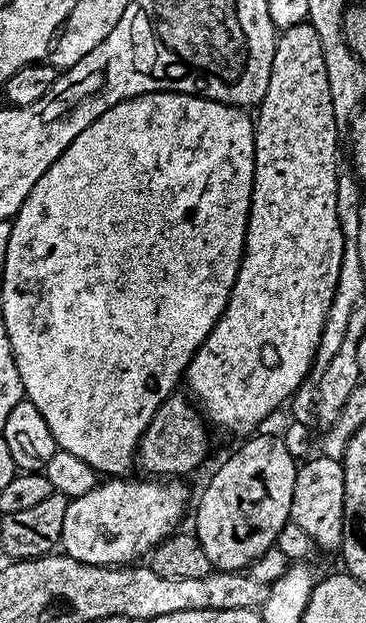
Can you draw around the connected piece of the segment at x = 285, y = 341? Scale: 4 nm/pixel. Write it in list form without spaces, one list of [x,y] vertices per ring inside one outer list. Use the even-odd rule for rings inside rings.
[[[308,21],[284,30],[276,37],[269,88],[257,107],[257,113],[259,118],[257,114],[254,119],[255,179],[251,193],[251,221],[247,224],[243,259],[225,312],[197,348],[185,375],[185,386],[192,390],[190,393],[201,407],[206,421],[212,427],[224,426],[229,433],[242,436],[254,435],[260,429],[258,426],[286,398],[287,401],[294,399],[301,384],[306,383],[341,272],[337,214],[341,170],[335,167],[339,162],[341,130],[335,124],[333,104],[330,103],[321,41]]]

